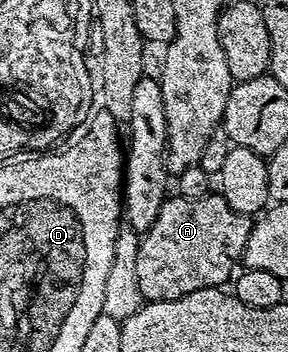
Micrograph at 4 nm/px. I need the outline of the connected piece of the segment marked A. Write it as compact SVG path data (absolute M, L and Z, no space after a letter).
M210 193L198 199L188 199L178 194L166 198L163 209L159 209L159 217L155 217L155 225L140 236L139 257L135 257L135 277L139 280L142 300L151 303L175 301L199 289L228 284L242 262L252 228L253 219L243 213L235 213L235 209L227 205L220 193Z

